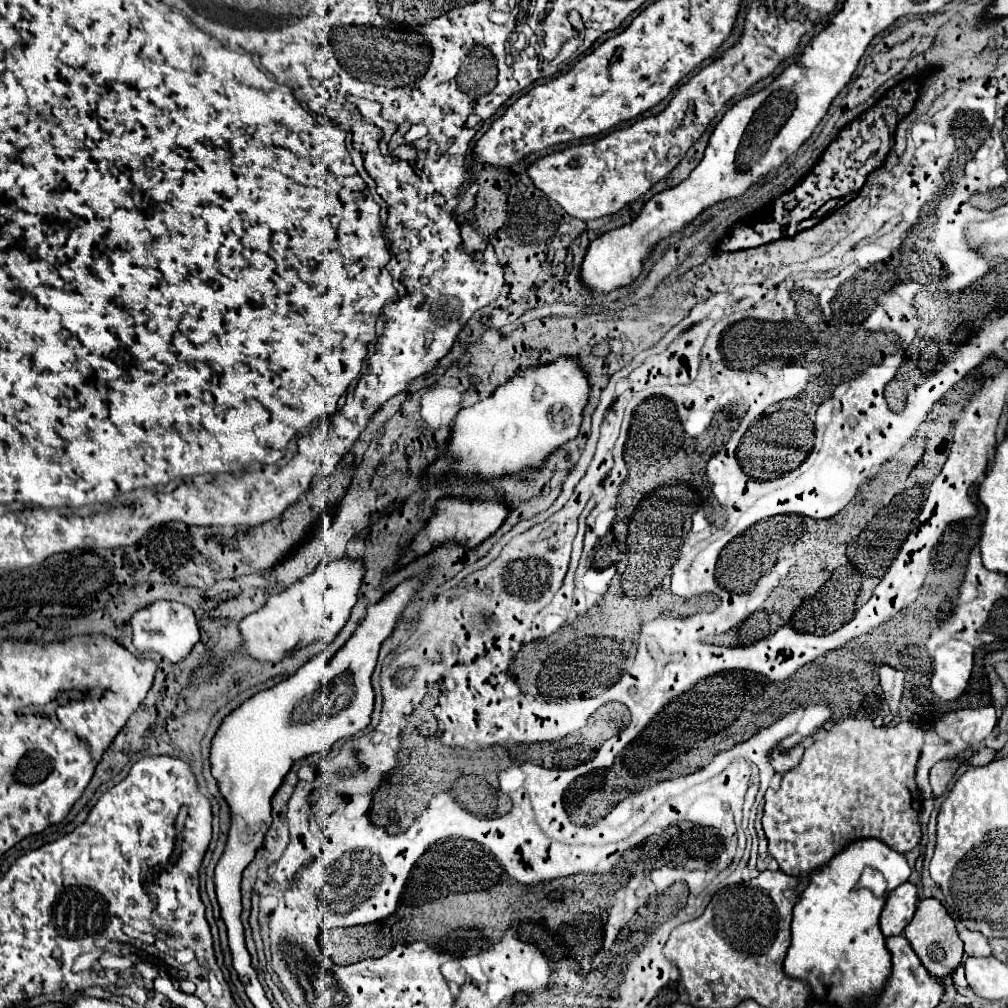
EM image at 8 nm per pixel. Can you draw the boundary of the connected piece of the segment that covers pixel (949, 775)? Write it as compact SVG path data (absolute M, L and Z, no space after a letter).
M941 760L931 769L931 785L933 785L933 793L937 797L945 795L947 786L953 778L954 771L959 767L959 761Z

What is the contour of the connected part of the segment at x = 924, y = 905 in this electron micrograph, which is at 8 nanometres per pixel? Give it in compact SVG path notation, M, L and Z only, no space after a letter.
M923 899L917 905L917 913L913 921L905 927L905 937L909 939L913 951L921 959L923 967L929 971L931 977L945 983L945 979L951 979L953 971L959 967L963 957L963 943L955 931L955 921L949 917L947 909L937 899Z

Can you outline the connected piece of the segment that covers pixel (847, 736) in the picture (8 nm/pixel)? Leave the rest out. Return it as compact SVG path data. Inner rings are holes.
M865 717L835 723L825 739L807 747L801 763L783 775L779 789L769 787L765 793L763 831L781 871L793 877L807 875L845 843L861 837L881 839L899 853L917 847L923 837L919 823L923 797L915 783L921 747L923 731L917 725L877 727Z

